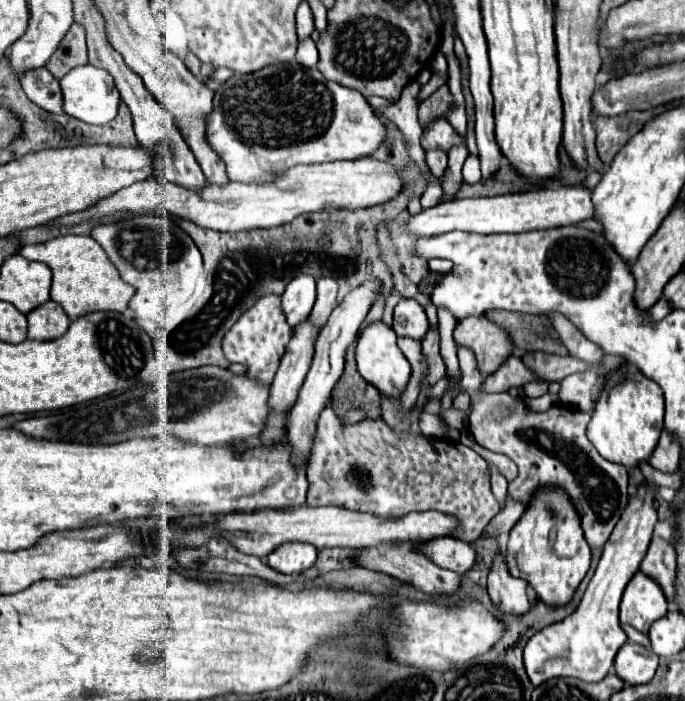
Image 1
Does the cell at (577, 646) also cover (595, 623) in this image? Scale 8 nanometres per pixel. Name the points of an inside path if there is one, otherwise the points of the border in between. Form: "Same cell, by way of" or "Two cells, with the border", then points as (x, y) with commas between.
Same cell, by way of (584, 634)

